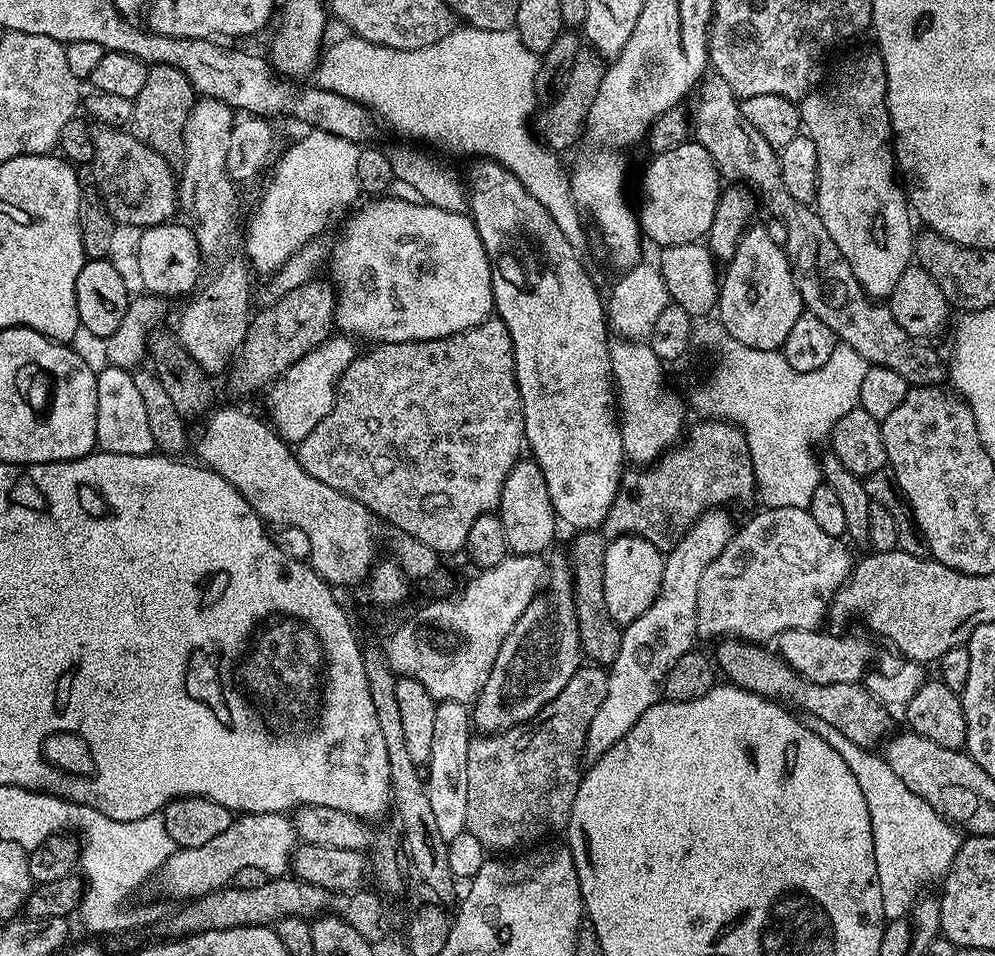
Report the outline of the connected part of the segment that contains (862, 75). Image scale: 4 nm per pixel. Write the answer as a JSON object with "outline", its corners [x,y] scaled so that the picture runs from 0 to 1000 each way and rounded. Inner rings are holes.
{"outline":[[[882,56],[868,59],[864,67],[857,69],[841,82],[840,88],[829,96],[813,95],[803,106],[804,128],[807,137],[822,153],[822,190],[818,217],[826,228],[834,249],[846,262],[858,291],[871,310],[891,312],[895,310],[903,291],[919,272],[919,226],[913,206],[903,191],[903,177],[896,154],[896,129],[892,122],[890,103],[890,69]]]}

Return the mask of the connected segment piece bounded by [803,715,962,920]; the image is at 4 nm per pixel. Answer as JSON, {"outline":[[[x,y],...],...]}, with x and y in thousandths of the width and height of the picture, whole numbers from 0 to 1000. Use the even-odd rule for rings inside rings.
{"outline":[[[809,748],[807,754],[811,762],[822,768],[822,772],[826,772],[826,776],[834,776],[834,780],[846,789],[846,797],[850,797],[858,814],[862,814],[862,822],[866,822],[866,835],[870,835],[870,847],[874,849],[886,952],[892,962],[910,961],[922,940],[921,932],[936,921],[944,922],[952,916],[967,882],[966,871],[960,862],[946,856],[939,843],[923,835],[923,831],[919,831],[919,826],[915,826],[915,822],[911,822],[911,818],[907,818],[898,805],[894,805],[887,790],[854,776],[854,772],[834,759],[834,755],[826,755],[826,751]]]}

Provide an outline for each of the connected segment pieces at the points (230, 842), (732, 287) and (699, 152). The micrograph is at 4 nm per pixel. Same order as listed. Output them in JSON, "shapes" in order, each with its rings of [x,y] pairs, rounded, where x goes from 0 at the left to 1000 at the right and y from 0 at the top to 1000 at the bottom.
{"shapes":[[[[246,849],[238,853],[223,872],[218,872],[212,881],[207,881],[207,885],[178,887],[161,909],[159,922],[173,937],[196,939],[230,928],[235,914],[250,906],[259,906],[259,910],[263,910],[271,918],[281,918],[290,911],[298,886],[297,863],[286,850]]],[[[753,236],[748,242],[742,253],[742,262],[738,262],[738,270],[731,273],[729,280],[732,281],[729,285],[727,281],[722,315],[723,342],[742,358],[746,358],[746,362],[778,368],[787,365],[798,337],[802,337],[802,333],[810,323],[802,308],[802,299],[798,295],[796,279],[792,276],[792,265],[788,263],[787,258],[778,255],[768,236],[760,237]]],[[[698,149],[677,153],[677,157],[660,159],[654,165],[656,167],[648,174],[647,185],[643,188],[641,229],[644,244],[650,250],[652,247],[663,259],[707,252],[714,241],[714,232],[718,232],[718,215],[723,211],[726,200],[726,185],[718,174],[718,165],[714,165],[708,154]]]]}

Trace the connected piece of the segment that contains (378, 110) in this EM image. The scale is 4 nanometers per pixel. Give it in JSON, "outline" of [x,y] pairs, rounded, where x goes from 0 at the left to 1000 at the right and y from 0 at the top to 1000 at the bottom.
{"outline":[[[459,27],[455,29],[452,36],[448,36],[448,40],[444,40],[440,44],[436,44],[436,48],[424,48],[424,52],[396,52],[388,48],[380,48],[368,44],[362,38],[346,36],[343,42],[338,42],[329,47],[325,51],[322,60],[321,68],[316,76],[316,84],[319,89],[328,94],[332,94],[336,98],[344,98],[348,103],[352,103],[356,107],[366,109],[374,114],[379,122],[387,131],[390,130],[398,138],[403,138],[406,142],[411,142],[414,146],[427,146],[430,151],[439,151],[442,155],[447,155],[450,159],[459,159],[462,163],[474,163],[473,165],[485,165],[487,167],[496,167],[509,178],[513,178],[517,182],[517,186],[521,186],[521,190],[525,192],[541,209],[545,211],[545,215],[549,215],[549,220],[553,224],[553,228],[557,228],[557,232],[561,232],[561,241],[565,241],[565,245],[569,245],[569,249],[573,253],[573,257],[582,260],[585,253],[585,238],[583,236],[584,225],[581,223],[578,211],[575,209],[572,189],[569,187],[569,180],[563,177],[564,164],[555,156],[547,154],[546,150],[531,135],[531,124],[540,116],[539,113],[539,96],[541,97],[541,89],[539,78],[541,77],[541,69],[543,68],[540,55],[529,52],[529,48],[525,48],[525,40],[521,37],[518,28],[509,31],[480,31],[479,29],[471,29],[469,27]]]}

